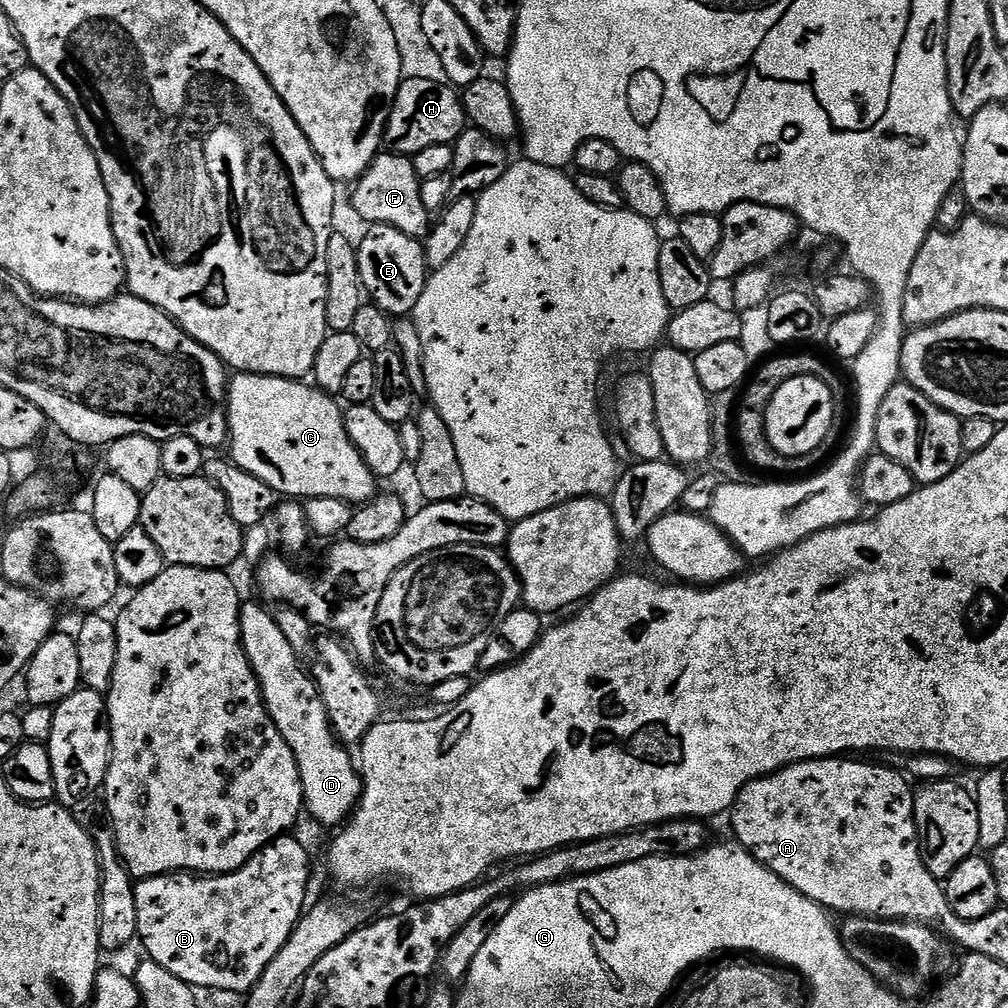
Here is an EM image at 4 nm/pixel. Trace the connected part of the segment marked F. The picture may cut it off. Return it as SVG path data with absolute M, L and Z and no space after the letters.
M391 150L381 151L364 175L355 181L352 208L362 219L368 220L369 225L389 224L402 230L402 234L423 238L430 227L430 213L422 202L421 183L422 179L409 157Z

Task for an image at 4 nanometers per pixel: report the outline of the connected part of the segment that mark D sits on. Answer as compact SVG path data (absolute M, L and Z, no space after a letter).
M245 603L241 607L240 643L260 684L266 710L298 762L307 815L309 812L318 823L335 829L356 811L362 791L362 776L357 765L356 768L352 765L352 756L348 753L351 751L332 731L315 679L300 669L301 657L296 655L294 646L286 642L286 634L282 634L275 615L271 611L268 613L263 603L260 604Z

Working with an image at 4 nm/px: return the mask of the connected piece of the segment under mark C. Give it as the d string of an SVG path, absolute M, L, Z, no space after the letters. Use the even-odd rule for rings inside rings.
M241 372L228 381L230 459L284 498L338 498L359 506L377 495L378 477L346 434L341 405L311 383Z

